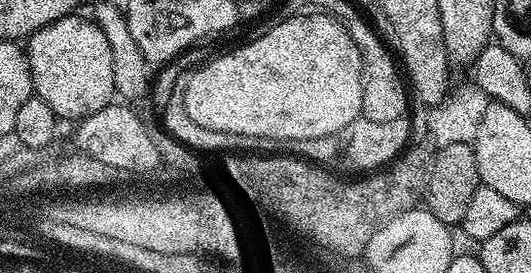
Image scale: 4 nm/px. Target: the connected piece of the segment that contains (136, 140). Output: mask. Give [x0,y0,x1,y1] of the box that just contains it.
[73,102,160,173]

